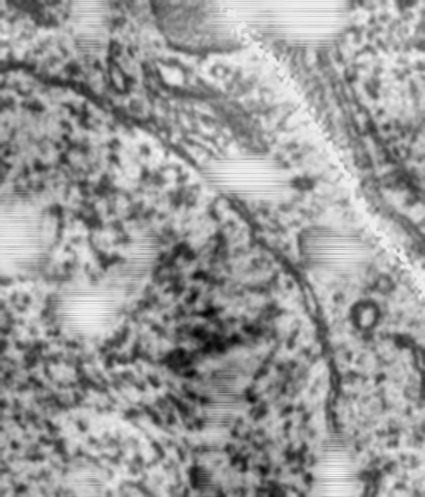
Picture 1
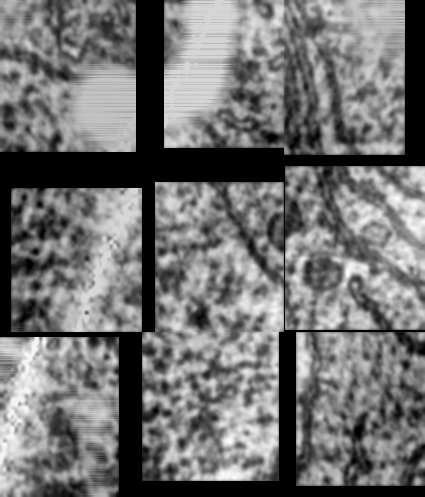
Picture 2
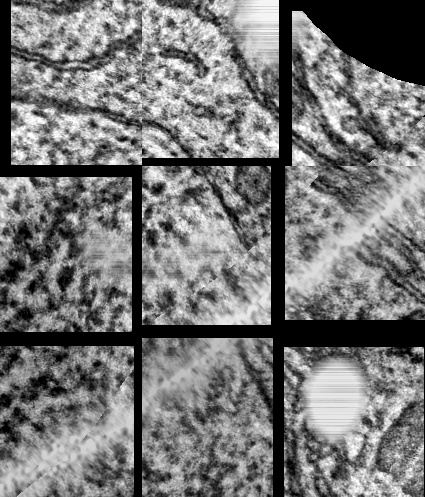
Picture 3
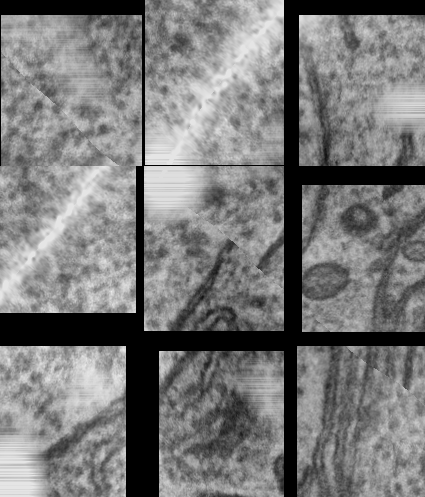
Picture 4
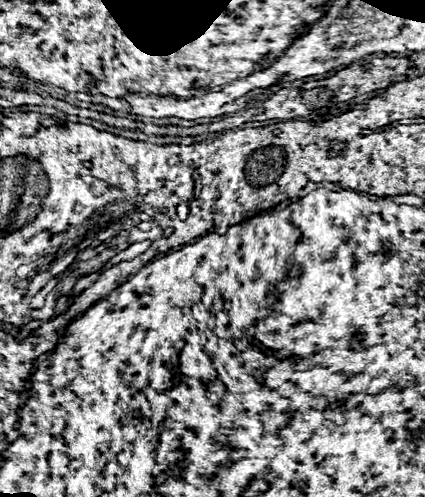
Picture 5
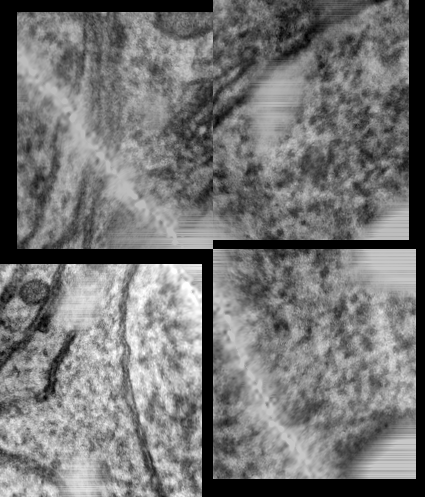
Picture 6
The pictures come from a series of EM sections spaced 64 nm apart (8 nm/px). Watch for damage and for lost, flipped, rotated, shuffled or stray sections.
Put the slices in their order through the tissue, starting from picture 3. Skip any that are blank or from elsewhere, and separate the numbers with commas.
3, 1, 4, 2, 5, 6

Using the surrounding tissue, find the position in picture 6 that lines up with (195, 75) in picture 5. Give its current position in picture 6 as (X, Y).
(31, 183)

